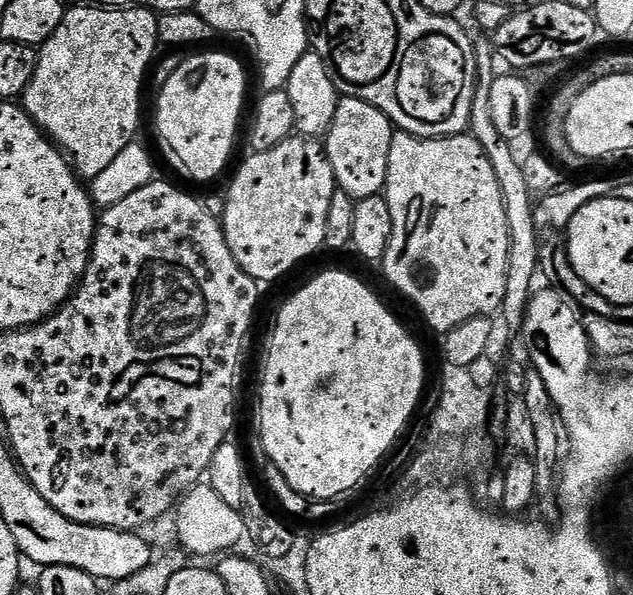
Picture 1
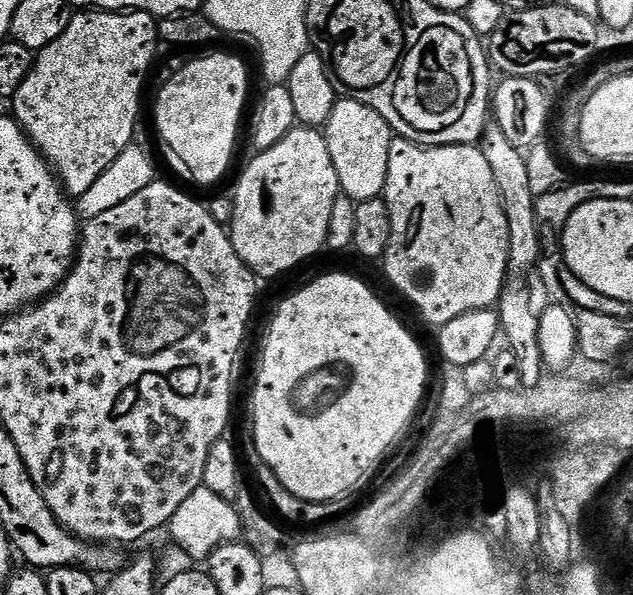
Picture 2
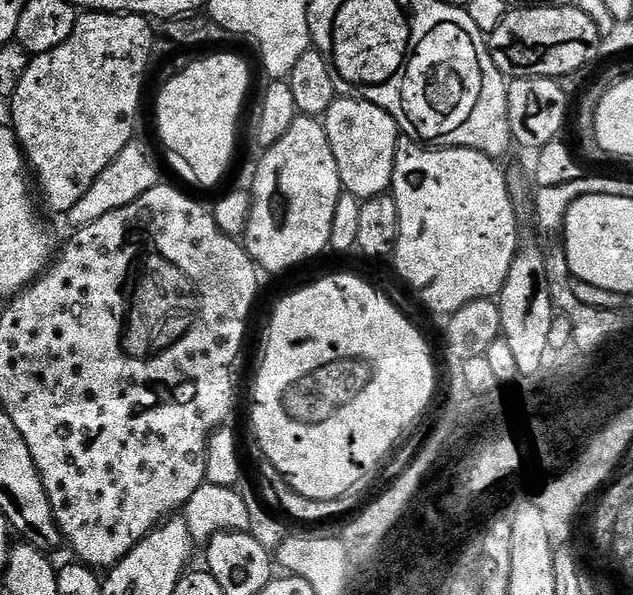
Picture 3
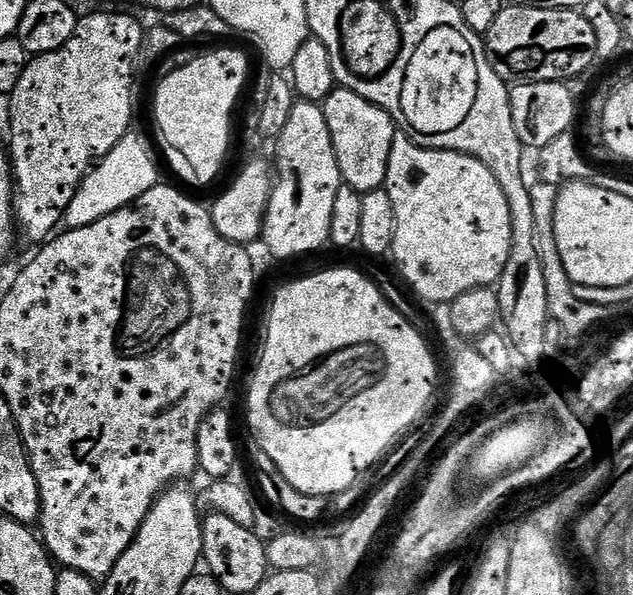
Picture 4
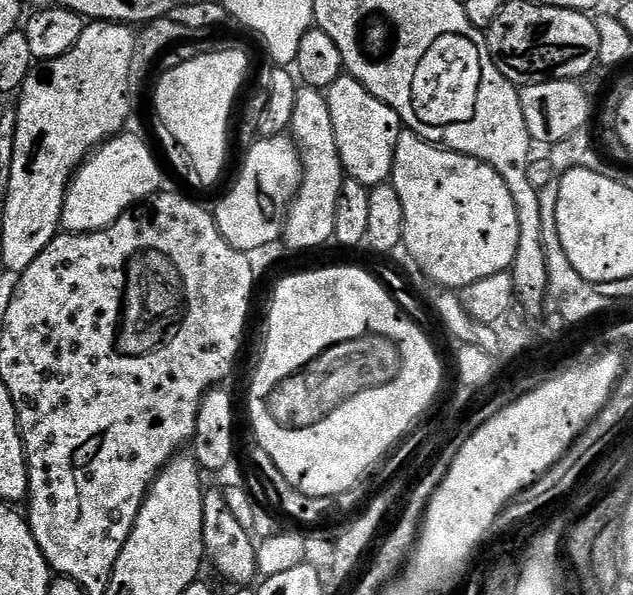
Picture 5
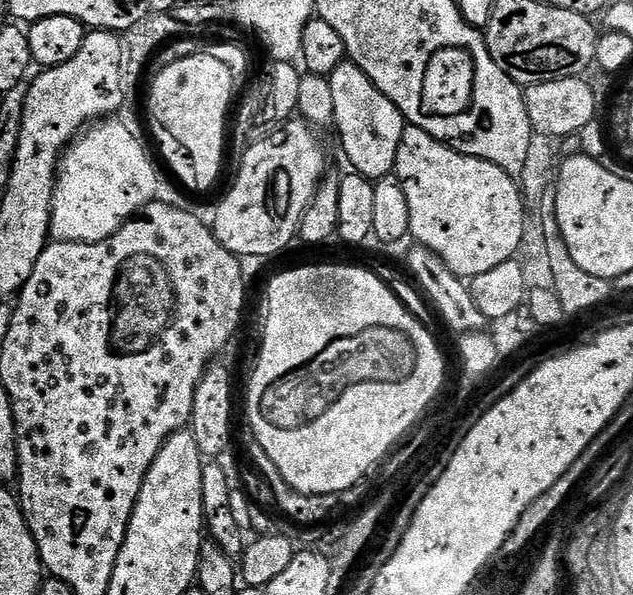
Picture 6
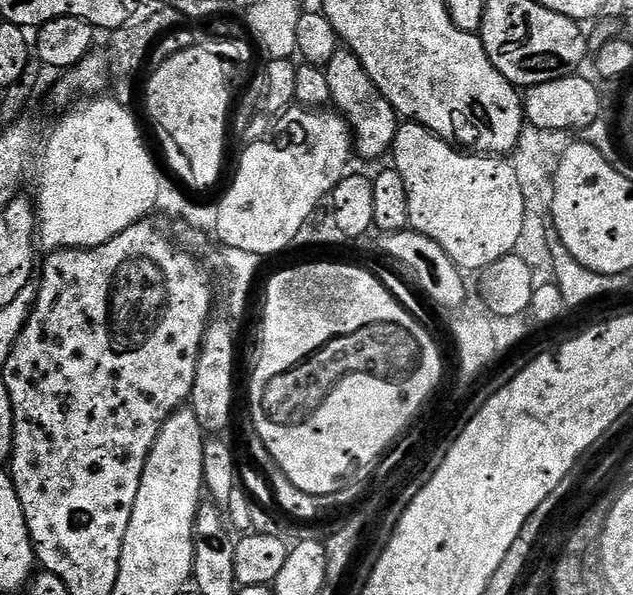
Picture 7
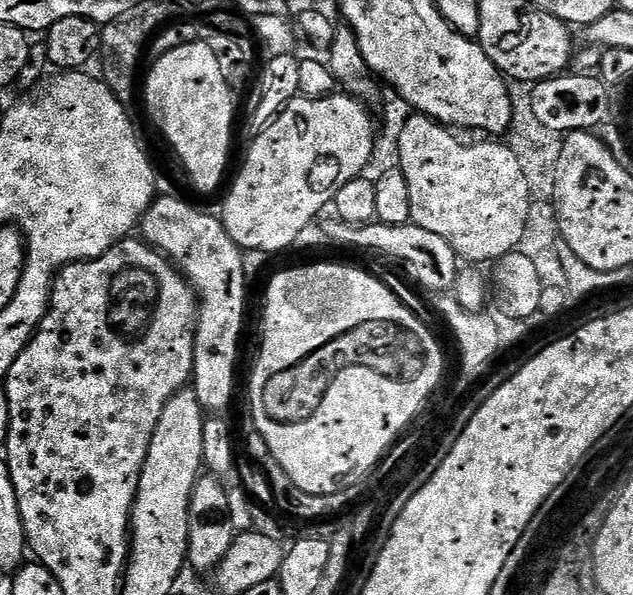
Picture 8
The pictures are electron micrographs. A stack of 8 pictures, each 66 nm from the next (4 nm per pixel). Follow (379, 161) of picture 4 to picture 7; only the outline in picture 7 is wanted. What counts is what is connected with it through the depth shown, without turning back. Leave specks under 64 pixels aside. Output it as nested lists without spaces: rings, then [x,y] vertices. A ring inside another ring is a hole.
[[[341,46],[330,58],[324,68],[326,82],[330,82],[330,94],[335,111],[344,117],[348,123],[350,135],[354,141],[354,152],[357,157],[364,160],[376,160],[379,156],[387,157],[392,150],[392,143],[396,137],[398,127],[398,113],[392,109],[390,102],[374,86],[370,74],[358,62],[358,58],[349,48]]]

